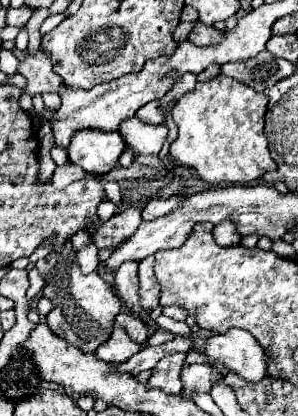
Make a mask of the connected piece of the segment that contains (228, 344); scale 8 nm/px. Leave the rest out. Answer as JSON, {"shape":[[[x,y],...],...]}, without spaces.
{"shape":[[[235,328],[207,338],[205,356],[209,362],[219,362],[249,382],[257,382],[267,376],[267,356],[247,330]]]}

